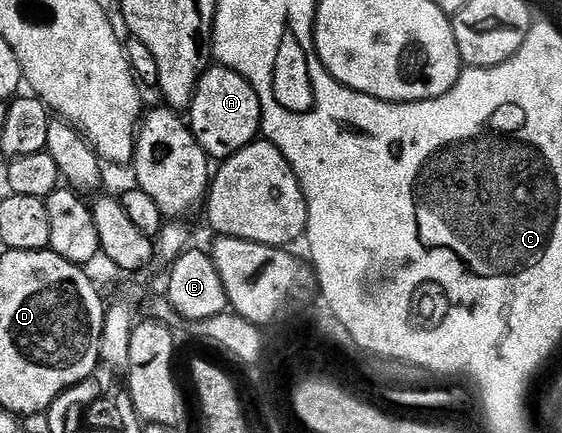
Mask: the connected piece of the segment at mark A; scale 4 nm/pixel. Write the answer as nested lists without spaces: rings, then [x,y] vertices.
[[[219,64],[205,70],[204,75],[200,77],[196,94],[192,97],[191,114],[192,135],[212,160],[234,157],[242,148],[257,141],[261,133],[258,92],[254,92],[254,88],[245,78],[238,76],[238,72],[227,70]]]

